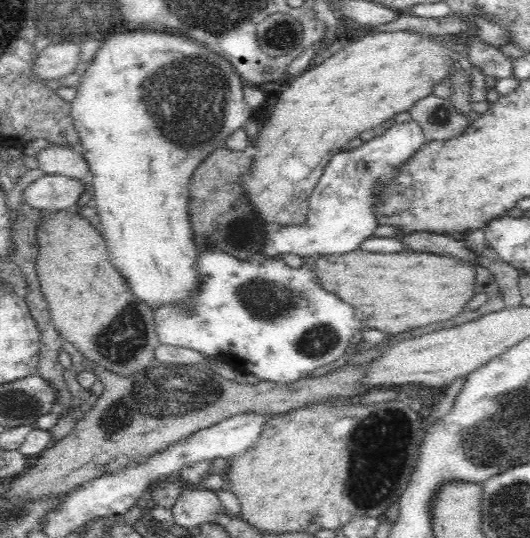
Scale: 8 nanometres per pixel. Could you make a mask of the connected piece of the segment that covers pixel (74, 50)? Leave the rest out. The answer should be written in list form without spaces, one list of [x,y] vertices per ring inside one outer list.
[[[67,41],[48,45],[34,61],[33,73],[43,79],[61,79],[75,71],[80,62],[82,42]]]

